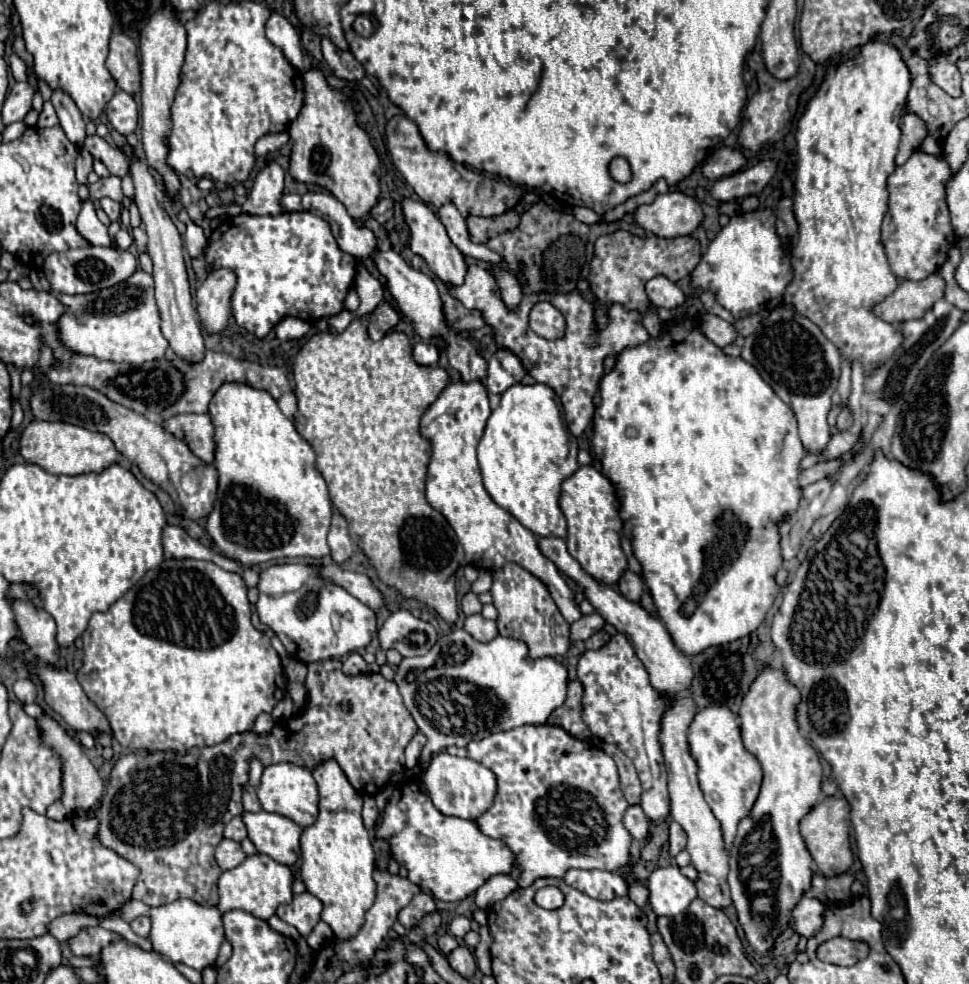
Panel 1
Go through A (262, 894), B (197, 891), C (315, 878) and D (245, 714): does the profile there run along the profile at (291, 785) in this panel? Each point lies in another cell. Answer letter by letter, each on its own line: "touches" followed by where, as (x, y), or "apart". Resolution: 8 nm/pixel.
A: apart
B: touches (291, 763)
C: touches (318, 800)
D: apart

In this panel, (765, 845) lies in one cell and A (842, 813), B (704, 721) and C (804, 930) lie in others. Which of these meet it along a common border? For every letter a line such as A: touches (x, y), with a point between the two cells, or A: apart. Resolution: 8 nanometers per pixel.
A: touches (803, 836)
B: touches (761, 780)
C: touches (791, 910)

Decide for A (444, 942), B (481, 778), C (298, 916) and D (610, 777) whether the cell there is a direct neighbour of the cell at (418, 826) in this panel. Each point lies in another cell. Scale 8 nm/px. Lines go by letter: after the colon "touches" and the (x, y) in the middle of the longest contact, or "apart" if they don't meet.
A: apart
B: touches (439, 809)
C: apart
D: touches (498, 839)

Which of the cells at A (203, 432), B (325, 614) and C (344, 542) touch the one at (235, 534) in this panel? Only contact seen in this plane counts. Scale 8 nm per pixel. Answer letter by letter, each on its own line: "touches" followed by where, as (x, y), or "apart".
A: touches (214, 436)
B: touches (289, 559)
C: touches (328, 531)

